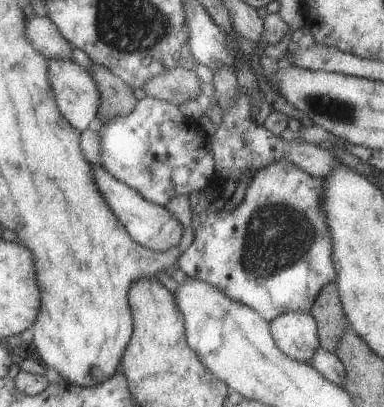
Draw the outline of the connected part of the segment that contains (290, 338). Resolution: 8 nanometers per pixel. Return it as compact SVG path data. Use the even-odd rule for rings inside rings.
M286 312L273 318L269 324L269 332L275 346L285 356L295 362L311 364L313 354L320 349L317 338L317 324L308 312Z

